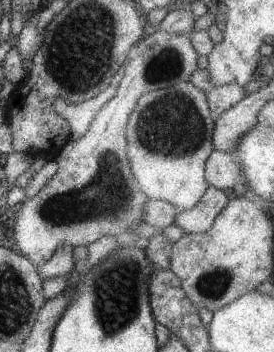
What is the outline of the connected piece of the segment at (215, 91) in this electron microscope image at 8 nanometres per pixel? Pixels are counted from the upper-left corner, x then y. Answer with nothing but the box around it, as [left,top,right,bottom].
[198,71,244,116]

